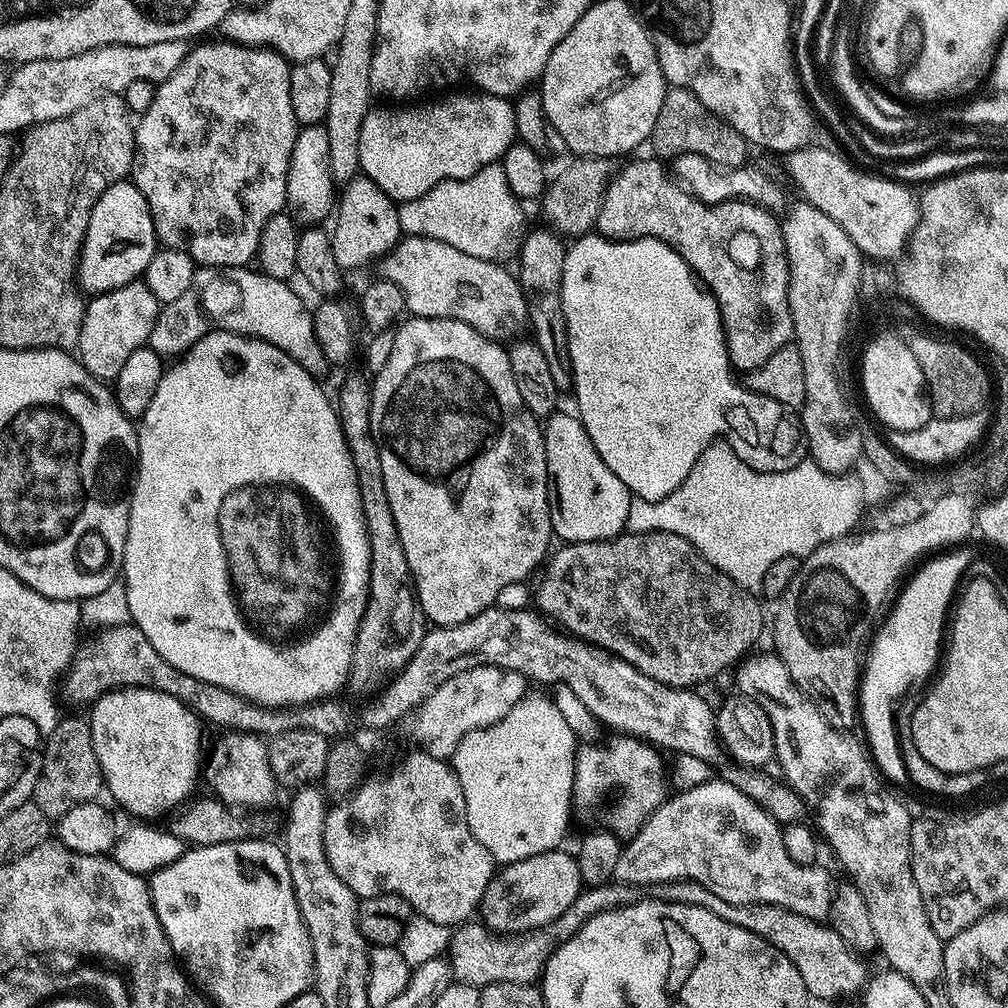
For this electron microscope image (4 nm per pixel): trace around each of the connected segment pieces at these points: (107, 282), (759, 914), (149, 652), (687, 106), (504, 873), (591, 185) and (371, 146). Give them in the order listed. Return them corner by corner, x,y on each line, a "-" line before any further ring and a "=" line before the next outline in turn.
127,179
117,180
92,207
88,229
78,255
80,284
88,294
99,294
139,281
156,251
158,241
153,222
149,218
146,200
142,198
135,184
=
687,878
671,881
667,888
666,896
672,903
693,904
710,910
718,914
718,918
734,922
734,926
742,926
742,930
750,930
750,934
758,934
758,938
786,954
786,958
794,962
798,974
802,974
802,982
806,982
809,997
830,1000
842,992
858,992
865,987
864,964
860,961
863,959
854,954
827,923
794,914
794,910
784,908
781,904
726,902
726,898
718,898
714,890
706,890
706,886
=
131,622
101,627
95,634
97,636
90,637
85,644
84,641
77,643
63,677
64,696
72,704
91,705
100,696
118,688
153,688
178,698
203,721
208,723
209,720
220,728
229,728
232,734
271,738
297,727
298,720
287,716
287,711
263,708
222,686
214,686
214,682
202,682
202,678
190,678
190,674
174,670
174,666
163,660
154,646
150,646
146,634
142,634
142,630
=
669,87
662,98
662,110
658,110
658,118
654,122
654,130
650,137
650,145
657,157
671,158
682,154
702,154
713,158
723,157
724,143
728,136
732,138
731,163
736,166
743,165
750,151
750,145
740,132
732,132
720,117
715,116
693,92
684,88
=
564,851
543,852
522,858
513,864
503,865
493,875
478,909
479,919
490,933
509,938
546,926
557,920
562,910
580,896
582,881
575,855
=
593,156
591,158
573,159
573,164
568,164
556,176
556,181
549,183
544,189
542,205
544,204
544,220
551,231
564,238
579,238
587,236
595,229
596,219
602,210
602,198
606,194
608,184
618,171
618,164
611,156
=
479,90
469,93
469,96
448,96
421,108
408,106
405,112
399,112
396,106
373,107
360,131
359,171
373,180
391,200
403,202
426,194
443,180
465,180
488,164
497,163
517,139
515,107
503,96
491,96

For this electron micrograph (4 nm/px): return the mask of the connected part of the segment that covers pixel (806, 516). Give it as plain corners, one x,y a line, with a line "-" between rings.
721,442
721,444
709,443
700,451
700,456
692,464
692,467
685,471
684,481
670,495
661,500
643,500
641,498
632,498
630,500
626,528
630,532
669,532
686,538
686,542
694,545
697,552
701,552
718,570
722,570
738,586
742,586
746,591
756,594
760,592
762,578
766,578
766,569
769,568
770,562
787,556
799,556
801,558
808,556
818,546
826,543
827,540
849,535
859,525
856,523
859,522
860,515
864,512
864,488
860,485
858,477
848,475
852,474
837,474
827,468
820,468
819,465
808,458
805,458
801,464
794,466
790,470
759,472
751,468
746,462
742,462
742,458
738,458
738,454
731,444
727,442

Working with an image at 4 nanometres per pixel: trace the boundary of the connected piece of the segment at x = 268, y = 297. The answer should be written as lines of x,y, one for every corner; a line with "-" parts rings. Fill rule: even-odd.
226,268
219,276
228,280
228,286
212,287
212,298
206,304
213,321
222,322
227,331
278,346
287,356
298,361
311,376
324,378
330,371
330,365
313,332
313,311
289,288
291,285
287,281
274,279
252,268

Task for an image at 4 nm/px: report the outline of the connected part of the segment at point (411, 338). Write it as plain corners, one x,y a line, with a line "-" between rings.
412,316
408,318
401,328
395,329
394,348
390,350
390,356
386,358
386,364
375,372
372,386
372,434
380,442
380,457
382,458
382,478
386,482
386,494
390,498
390,508
394,510
394,522
398,526
398,538
402,538
402,550
406,550
406,562
410,566
412,582
416,585
416,598
420,601
420,608
425,617
433,625
443,626
445,624
461,624
470,618
474,618
480,612
486,611
497,603
496,600
511,584
527,578
528,574
539,564
544,555
547,557
548,543
554,540
552,523
550,522
550,506
548,505
548,471
546,470
546,450
544,449
544,434
541,421
522,402
522,394
518,390
518,382
514,382
514,370
510,370
510,358
507,347
499,339
484,336
477,328
462,320
451,320
450,318
432,318
430,316

